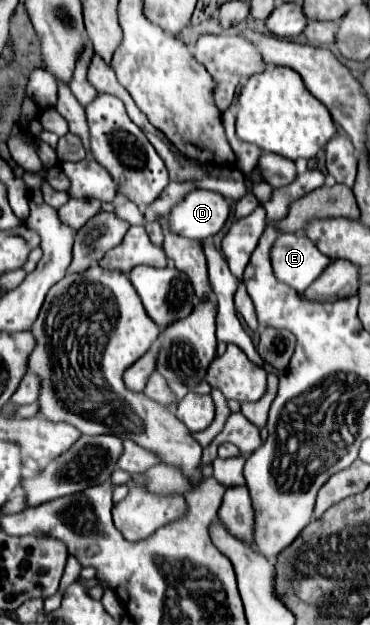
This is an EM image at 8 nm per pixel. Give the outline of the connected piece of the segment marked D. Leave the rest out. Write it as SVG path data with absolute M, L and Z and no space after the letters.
M196 189L172 209L170 227L172 231L184 237L200 241L216 235L224 227L228 217L230 203L224 195L206 189Z

